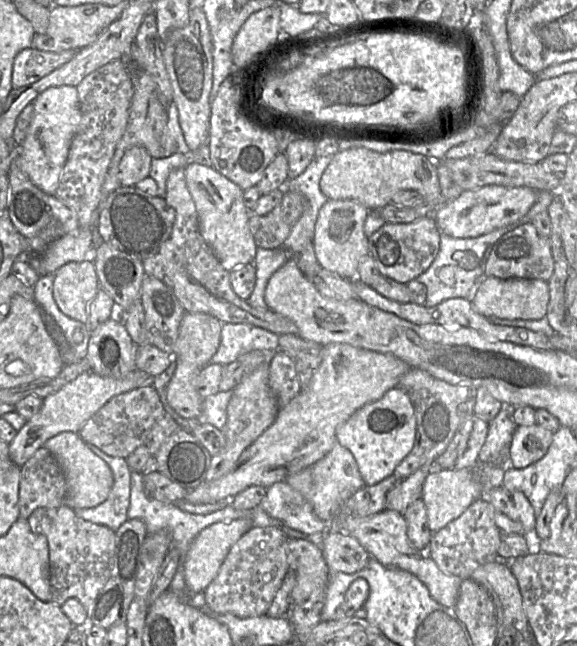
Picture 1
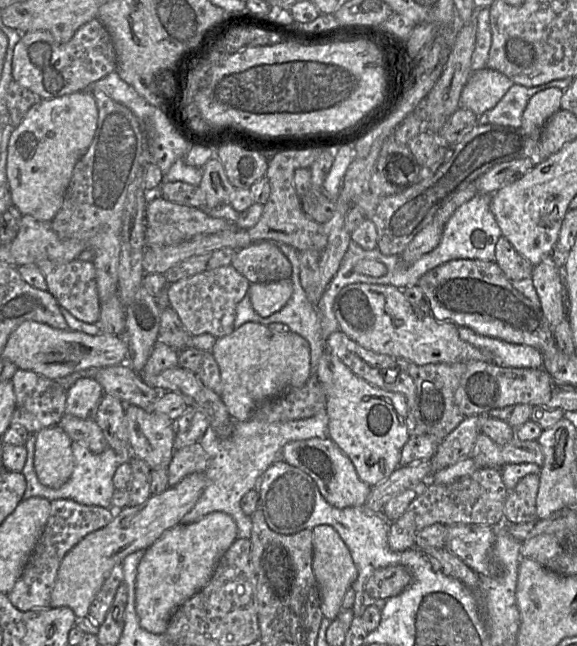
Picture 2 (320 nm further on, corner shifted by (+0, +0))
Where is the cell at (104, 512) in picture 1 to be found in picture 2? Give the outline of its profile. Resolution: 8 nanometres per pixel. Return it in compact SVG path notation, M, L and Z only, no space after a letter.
M30 434L25 444L27 457L21 471L26 479L26 489L23 499L39 496L49 501L70 499L82 505L96 505L104 508L111 507L111 498L115 491L112 479L117 466L120 464L120 459L112 448L108 446L102 453L94 454L80 443L72 441L71 449L74 456L74 469L69 479L62 486L54 489L41 484L37 478L34 469L35 440L35 434Z

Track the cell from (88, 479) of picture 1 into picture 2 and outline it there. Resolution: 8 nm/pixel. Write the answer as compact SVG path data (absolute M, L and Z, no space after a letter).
M58 425L44 427L35 434L34 469L39 482L59 488L74 469L72 440Z

